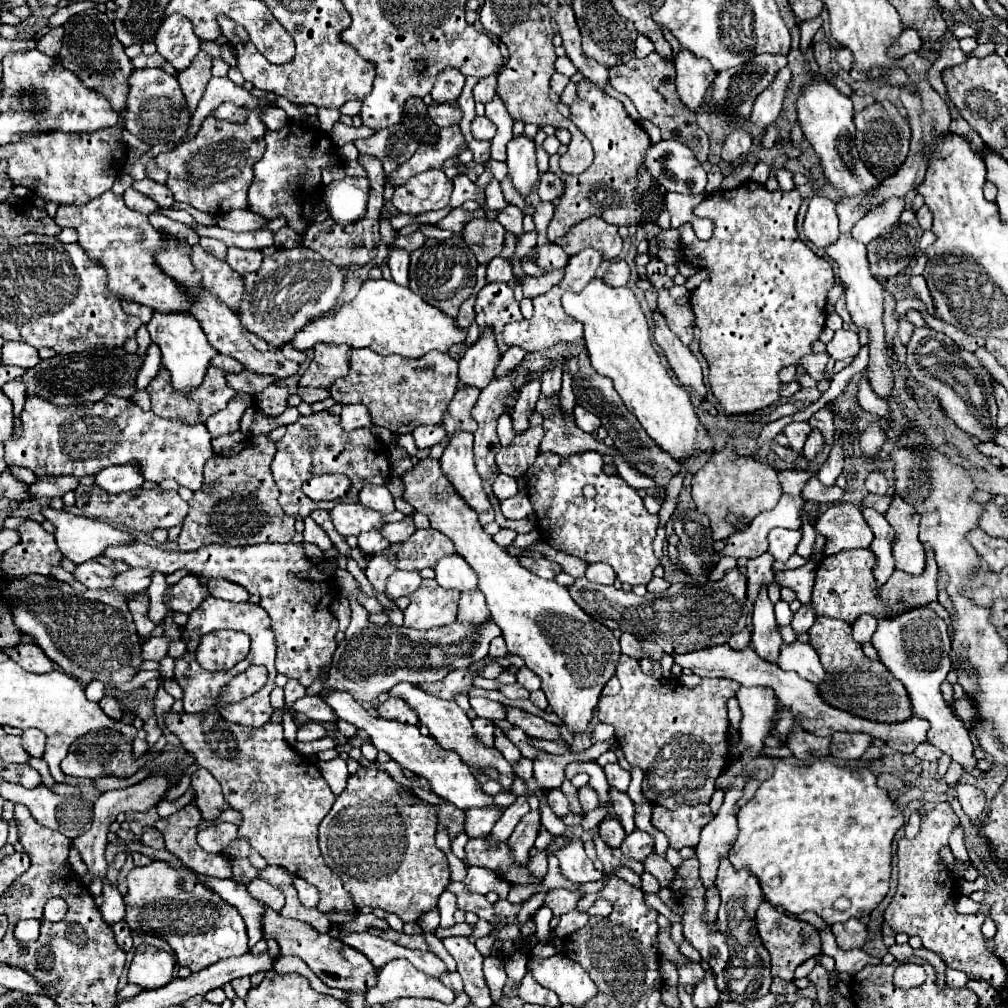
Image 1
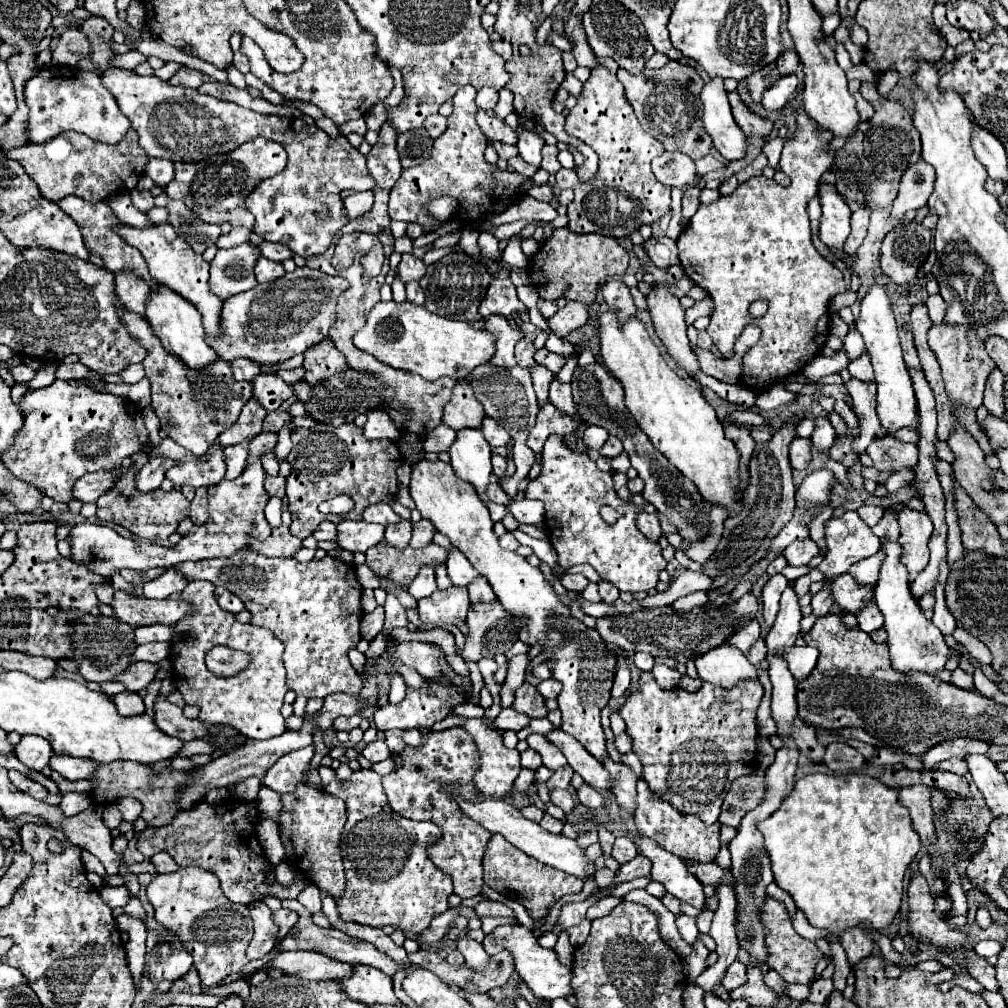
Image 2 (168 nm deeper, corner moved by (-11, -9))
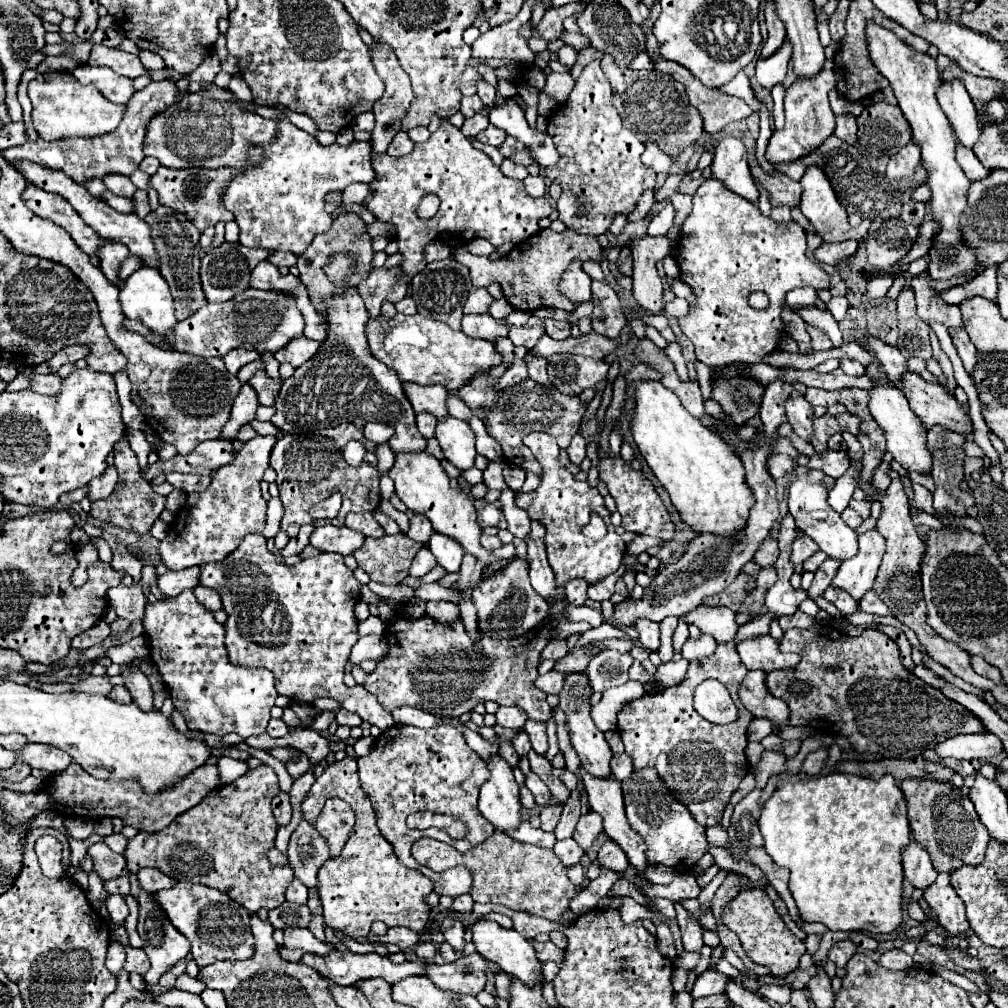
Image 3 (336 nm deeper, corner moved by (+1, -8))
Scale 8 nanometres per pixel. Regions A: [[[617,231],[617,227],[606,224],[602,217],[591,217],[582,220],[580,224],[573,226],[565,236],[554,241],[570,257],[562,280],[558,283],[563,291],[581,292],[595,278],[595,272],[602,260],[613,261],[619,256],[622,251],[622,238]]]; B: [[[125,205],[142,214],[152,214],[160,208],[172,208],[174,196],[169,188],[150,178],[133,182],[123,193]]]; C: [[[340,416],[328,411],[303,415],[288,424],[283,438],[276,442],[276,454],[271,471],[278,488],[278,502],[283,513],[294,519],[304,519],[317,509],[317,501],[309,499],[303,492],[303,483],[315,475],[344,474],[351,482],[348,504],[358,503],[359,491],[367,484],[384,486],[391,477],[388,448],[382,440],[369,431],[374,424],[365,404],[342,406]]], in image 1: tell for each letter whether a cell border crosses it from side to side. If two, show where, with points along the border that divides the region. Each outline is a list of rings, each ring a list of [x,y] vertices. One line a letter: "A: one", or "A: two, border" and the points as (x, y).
A: two, border (570, 257), (581, 249), (591, 247), (600, 254), (602, 259)
B: two, border (132, 186), (134, 189), (144, 193), (159, 206)
C: two, border (340, 416), (340, 424), (347, 431), (362, 427), (368, 429)

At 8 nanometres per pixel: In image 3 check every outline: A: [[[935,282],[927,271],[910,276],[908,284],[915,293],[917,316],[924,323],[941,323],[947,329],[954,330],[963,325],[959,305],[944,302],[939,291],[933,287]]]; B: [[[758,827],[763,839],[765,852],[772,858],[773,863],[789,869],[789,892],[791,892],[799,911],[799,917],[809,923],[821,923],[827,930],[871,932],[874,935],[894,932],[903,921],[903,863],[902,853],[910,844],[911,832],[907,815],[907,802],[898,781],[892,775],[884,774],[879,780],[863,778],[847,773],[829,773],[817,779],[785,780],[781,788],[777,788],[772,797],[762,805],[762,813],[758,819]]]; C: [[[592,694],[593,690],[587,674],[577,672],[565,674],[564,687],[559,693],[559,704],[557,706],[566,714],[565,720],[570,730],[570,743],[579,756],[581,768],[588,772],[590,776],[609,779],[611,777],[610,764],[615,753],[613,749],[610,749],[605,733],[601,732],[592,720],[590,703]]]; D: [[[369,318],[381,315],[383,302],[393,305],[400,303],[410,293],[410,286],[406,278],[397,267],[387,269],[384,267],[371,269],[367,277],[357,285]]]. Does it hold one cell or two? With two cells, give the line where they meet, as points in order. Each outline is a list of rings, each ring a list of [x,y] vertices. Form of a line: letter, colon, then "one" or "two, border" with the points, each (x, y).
A: one
B: one
C: one
D: one

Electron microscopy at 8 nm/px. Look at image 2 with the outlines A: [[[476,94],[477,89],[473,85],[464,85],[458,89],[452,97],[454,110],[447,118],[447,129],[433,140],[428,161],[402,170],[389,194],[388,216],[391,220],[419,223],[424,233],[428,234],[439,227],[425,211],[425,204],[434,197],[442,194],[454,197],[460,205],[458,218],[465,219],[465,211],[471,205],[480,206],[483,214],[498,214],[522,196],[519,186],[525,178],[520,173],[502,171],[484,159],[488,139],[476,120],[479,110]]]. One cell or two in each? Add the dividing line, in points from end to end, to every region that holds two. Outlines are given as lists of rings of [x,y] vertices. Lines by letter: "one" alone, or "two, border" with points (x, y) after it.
A: one

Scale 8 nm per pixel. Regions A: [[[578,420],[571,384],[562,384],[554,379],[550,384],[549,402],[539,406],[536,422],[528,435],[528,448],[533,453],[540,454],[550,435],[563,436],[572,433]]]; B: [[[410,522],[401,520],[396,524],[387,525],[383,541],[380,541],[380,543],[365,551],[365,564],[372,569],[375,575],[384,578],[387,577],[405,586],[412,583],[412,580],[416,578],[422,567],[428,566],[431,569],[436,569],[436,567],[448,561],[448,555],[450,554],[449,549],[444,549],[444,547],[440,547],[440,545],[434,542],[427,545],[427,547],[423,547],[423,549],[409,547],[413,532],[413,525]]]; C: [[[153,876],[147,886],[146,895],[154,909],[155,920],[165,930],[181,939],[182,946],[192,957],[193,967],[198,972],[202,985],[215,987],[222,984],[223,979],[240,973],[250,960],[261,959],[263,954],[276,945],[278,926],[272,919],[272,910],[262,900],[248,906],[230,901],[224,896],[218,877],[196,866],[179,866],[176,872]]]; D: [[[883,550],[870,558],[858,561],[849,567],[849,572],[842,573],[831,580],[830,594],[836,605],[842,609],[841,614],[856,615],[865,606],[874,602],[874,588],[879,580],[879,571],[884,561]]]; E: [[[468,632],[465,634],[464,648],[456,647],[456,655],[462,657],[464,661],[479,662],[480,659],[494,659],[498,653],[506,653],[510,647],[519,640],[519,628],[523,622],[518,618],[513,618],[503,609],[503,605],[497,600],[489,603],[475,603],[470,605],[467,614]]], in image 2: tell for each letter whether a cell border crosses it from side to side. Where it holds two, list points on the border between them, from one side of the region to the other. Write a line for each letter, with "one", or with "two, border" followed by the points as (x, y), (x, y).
A: two, border (548, 402), (551, 402), (562, 412), (577, 418)
B: two, border (383, 541), (399, 549), (408, 546)
C: two, border (248, 906), (247, 909), (253, 928), (253, 935), (246, 948), (246, 955), (250, 959)
D: two, border (848, 572), (859, 584), (867, 584), (871, 587)
E: one

